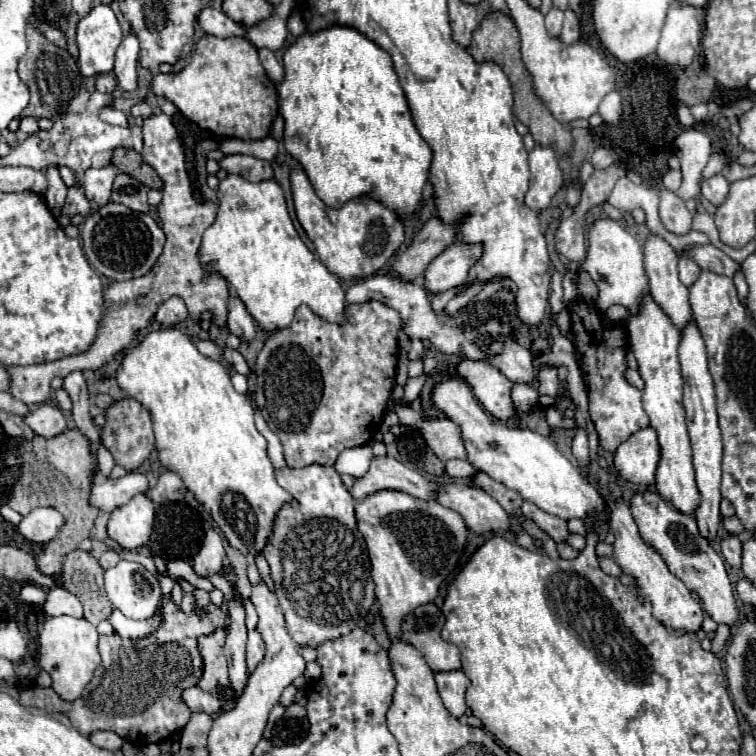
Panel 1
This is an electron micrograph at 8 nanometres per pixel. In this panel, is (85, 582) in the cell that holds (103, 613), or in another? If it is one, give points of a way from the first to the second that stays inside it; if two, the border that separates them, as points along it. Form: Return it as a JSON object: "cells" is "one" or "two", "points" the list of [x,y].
{"cells":"one","points":[[101,615]]}

